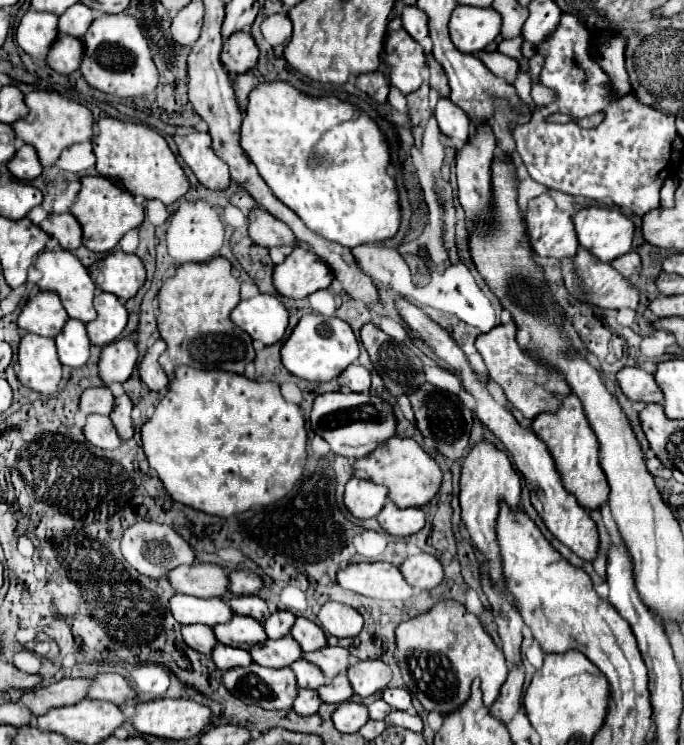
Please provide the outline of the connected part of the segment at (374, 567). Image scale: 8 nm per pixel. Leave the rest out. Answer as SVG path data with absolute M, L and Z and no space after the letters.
M357 563L337 573L343 589L383 601L407 601L415 595L413 587L403 579L399 567L391 563Z

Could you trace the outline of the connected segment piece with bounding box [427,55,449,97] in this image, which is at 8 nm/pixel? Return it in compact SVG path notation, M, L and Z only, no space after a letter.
M431 55L427 59L427 65L429 65L429 71L431 71L429 87L433 87L439 93L439 97L449 97L449 85L447 85L445 73L441 71L441 65L437 65L437 61Z

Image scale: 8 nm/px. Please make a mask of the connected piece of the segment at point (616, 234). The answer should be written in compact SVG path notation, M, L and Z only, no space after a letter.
M587 207L573 217L573 223L581 247L601 261L611 263L633 249L635 225L617 209Z

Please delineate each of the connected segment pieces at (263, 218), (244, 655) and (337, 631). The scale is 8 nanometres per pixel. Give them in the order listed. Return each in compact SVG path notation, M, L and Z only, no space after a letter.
M257 207L249 215L249 237L261 247L277 247L277 245L295 245L295 235L289 231L285 223L269 215L265 209Z
M217 643L213 647L213 653L211 653L211 659L213 663L221 669L221 671L227 671L229 667L245 667L249 665L253 659L249 655L249 651L245 649L237 649L237 647L225 647L221 643Z
M329 601L317 613L323 631L335 637L357 637L363 629L363 617L349 605Z

